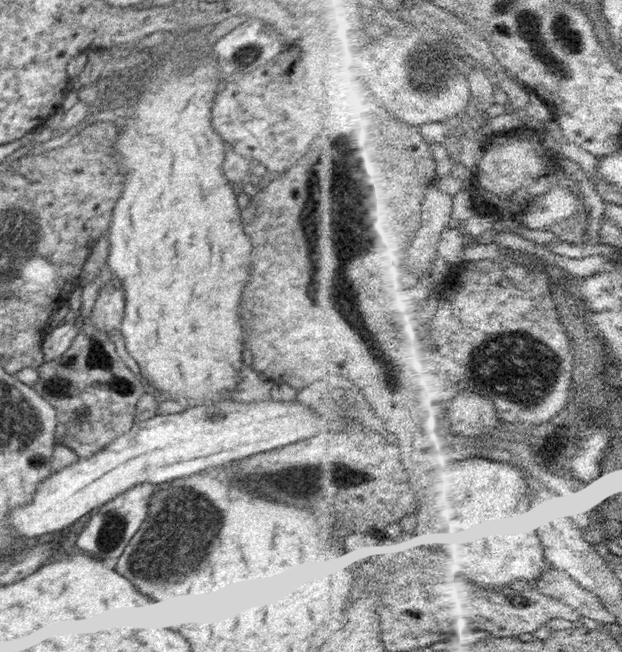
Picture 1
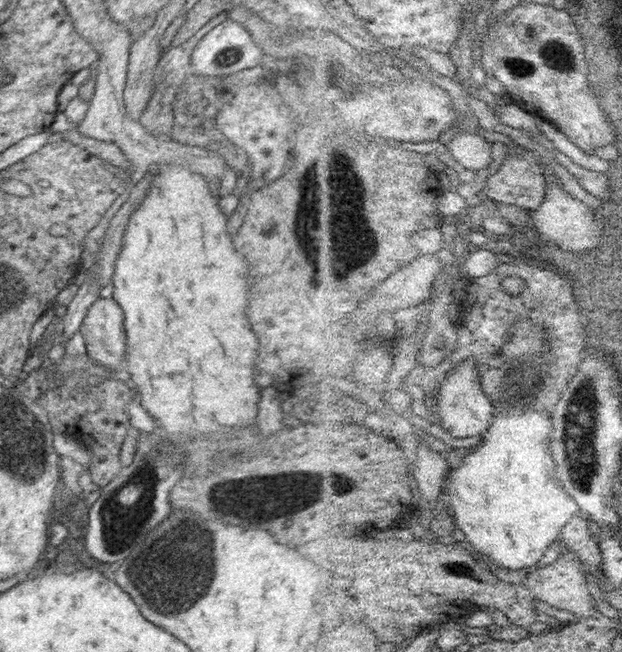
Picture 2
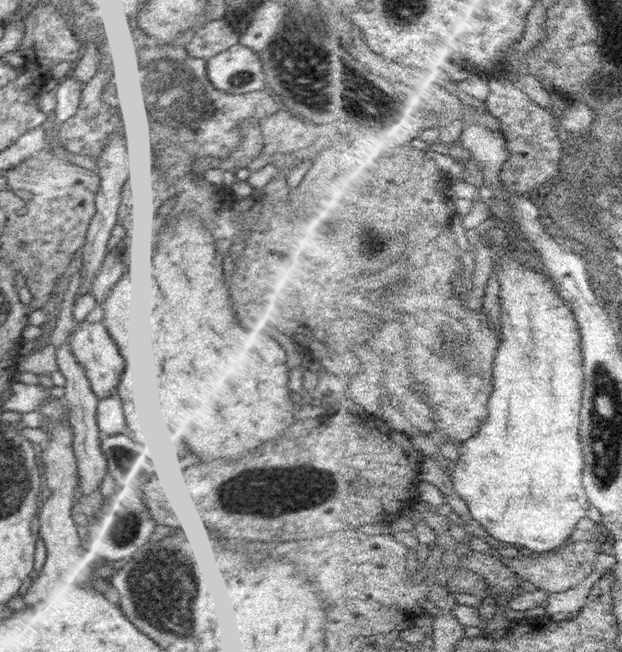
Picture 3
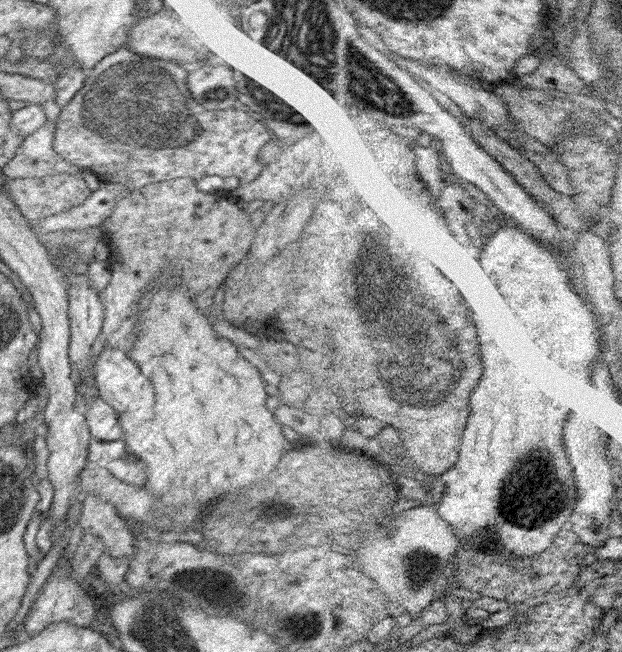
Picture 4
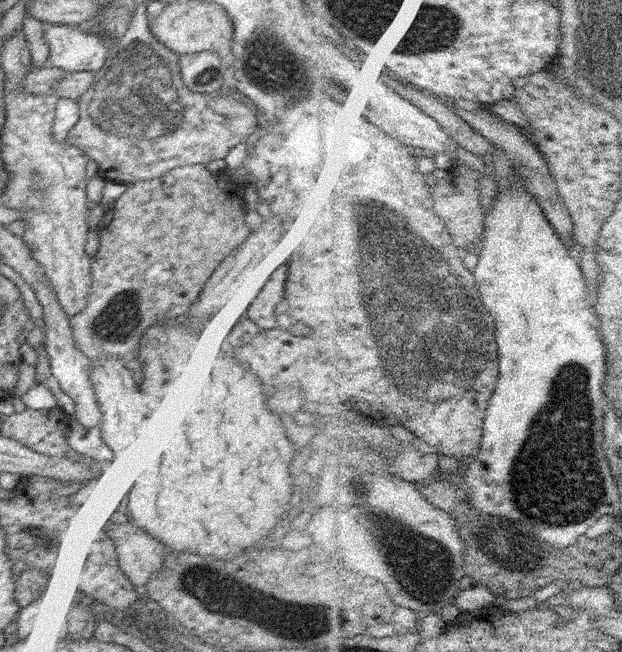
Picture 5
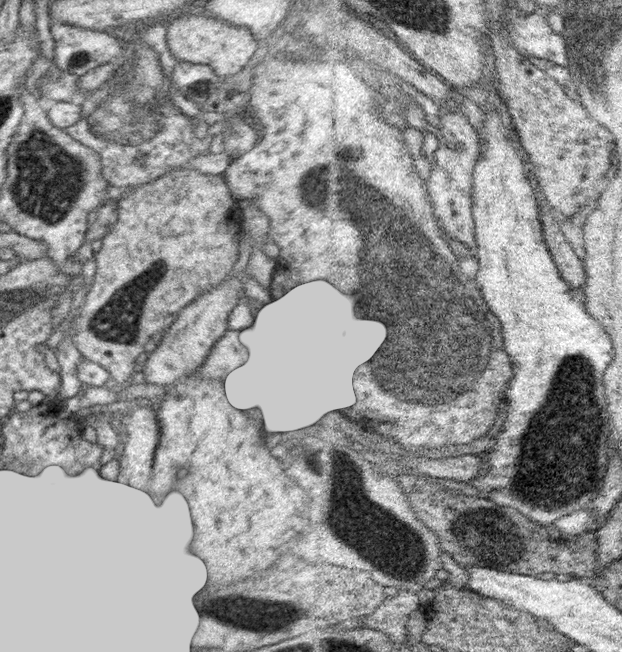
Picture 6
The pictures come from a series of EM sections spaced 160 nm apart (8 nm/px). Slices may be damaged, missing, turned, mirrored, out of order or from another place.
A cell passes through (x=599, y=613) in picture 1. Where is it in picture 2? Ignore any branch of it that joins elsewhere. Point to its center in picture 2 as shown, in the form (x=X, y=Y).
(x=564, y=585)

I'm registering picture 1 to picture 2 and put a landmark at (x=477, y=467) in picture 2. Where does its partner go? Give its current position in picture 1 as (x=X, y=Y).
(x=471, y=453)

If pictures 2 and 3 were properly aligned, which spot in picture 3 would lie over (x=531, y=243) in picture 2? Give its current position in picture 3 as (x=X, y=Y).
(x=535, y=234)

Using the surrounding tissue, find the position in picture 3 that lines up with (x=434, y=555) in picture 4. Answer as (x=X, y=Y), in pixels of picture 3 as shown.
(x=455, y=538)

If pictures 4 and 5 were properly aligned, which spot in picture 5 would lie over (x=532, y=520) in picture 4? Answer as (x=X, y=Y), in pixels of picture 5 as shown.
(x=552, y=521)

